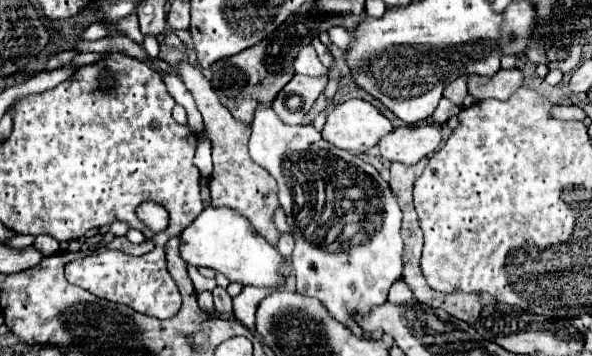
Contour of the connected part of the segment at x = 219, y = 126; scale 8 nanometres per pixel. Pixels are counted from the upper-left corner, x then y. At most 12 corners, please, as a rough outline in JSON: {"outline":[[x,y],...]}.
{"outline":[[184,59],[170,65],[192,93],[212,141],[212,207],[246,217],[276,245],[274,177],[248,155],[250,125],[236,121],[210,81]]}

